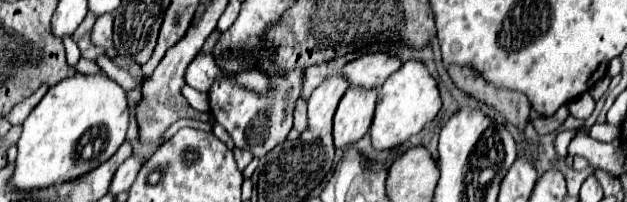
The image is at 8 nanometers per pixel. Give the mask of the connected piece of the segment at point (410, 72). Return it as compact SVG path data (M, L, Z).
M410 60L406 62L398 72L394 72L380 88L378 88L378 104L374 112L372 126L368 130L372 138L372 148L382 152L382 150L392 150L400 144L404 144L410 136L418 134L428 122L434 120L438 114L442 100L436 88L434 78L428 74L422 62Z

